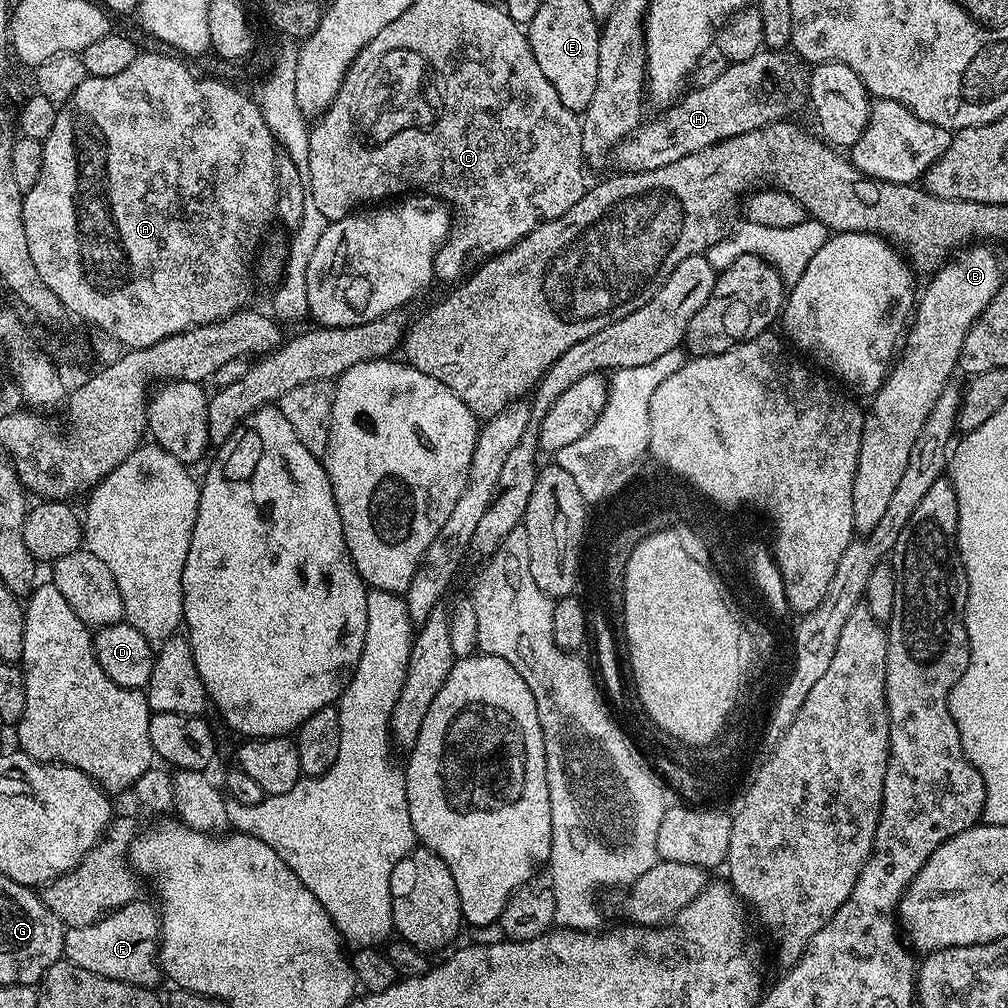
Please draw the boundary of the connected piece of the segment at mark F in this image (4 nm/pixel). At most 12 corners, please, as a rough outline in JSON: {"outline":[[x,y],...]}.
{"outline":[[143,898],[64,929],[63,959],[155,989],[160,914]]}

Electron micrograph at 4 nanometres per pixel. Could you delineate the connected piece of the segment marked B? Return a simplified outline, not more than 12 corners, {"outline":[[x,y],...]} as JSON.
{"outline":[[988,242],[919,293],[906,343],[864,412],[852,526],[878,526],[1006,279]]}

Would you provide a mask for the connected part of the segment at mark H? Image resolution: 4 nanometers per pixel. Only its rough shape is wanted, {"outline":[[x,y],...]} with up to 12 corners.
{"outline":[[761,50],[685,91],[614,149],[658,170],[785,119],[791,51]]}

